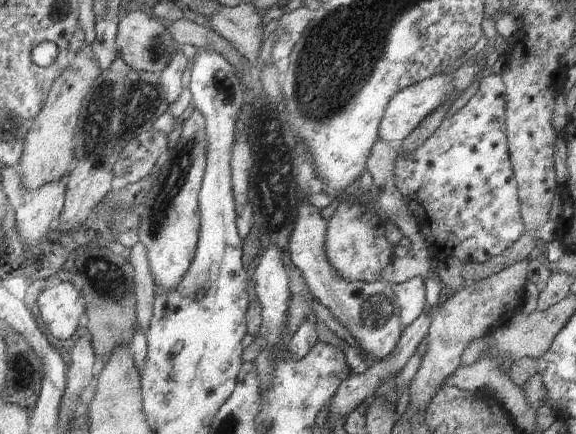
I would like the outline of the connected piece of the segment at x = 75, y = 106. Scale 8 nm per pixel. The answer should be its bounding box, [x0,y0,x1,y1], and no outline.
[18,42,101,189]

